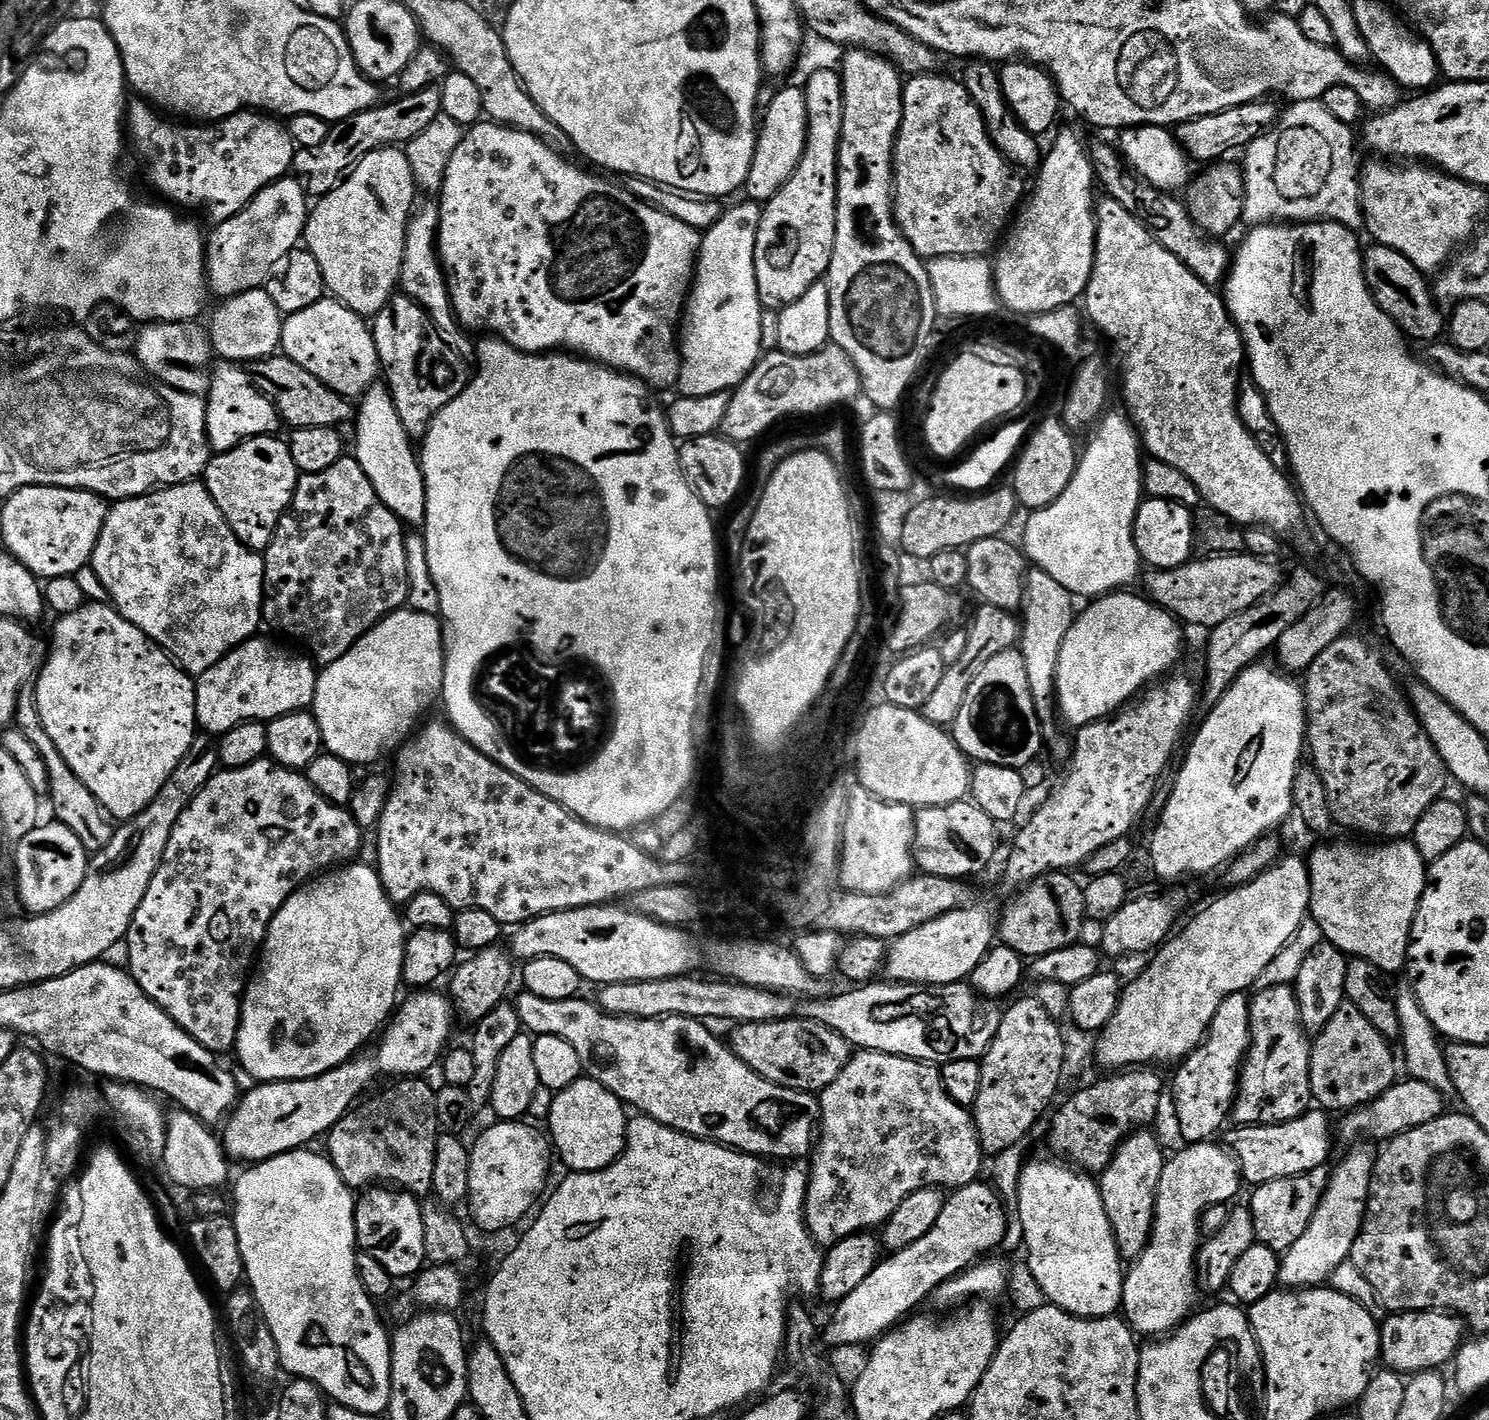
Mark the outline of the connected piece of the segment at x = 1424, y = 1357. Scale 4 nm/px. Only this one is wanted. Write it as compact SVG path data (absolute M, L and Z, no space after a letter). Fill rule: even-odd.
M1448 1310L1398 1312L1387 1318L1388 1321L1380 1324L1380 1355L1391 1371L1401 1374L1439 1369L1439 1364L1444 1364L1447 1360L1449 1363L1455 1357L1465 1339L1465 1321L1460 1321L1456 1314Z

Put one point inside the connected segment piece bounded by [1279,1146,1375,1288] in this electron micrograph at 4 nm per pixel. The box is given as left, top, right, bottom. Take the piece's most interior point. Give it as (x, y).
(1327, 1242)

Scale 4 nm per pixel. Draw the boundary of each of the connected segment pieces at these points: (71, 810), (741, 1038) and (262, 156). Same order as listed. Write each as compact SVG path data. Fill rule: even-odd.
M21 695L17 700L14 724L22 734L26 734L26 738L30 738L30 742L34 742L38 754L42 754L48 771L47 795L52 796L52 808L56 811L55 819L59 823L65 824L70 830L74 830L74 834L78 834L78 842L82 842L82 846L87 852L90 854L101 852L110 842L114 831L113 825L106 819L106 813L94 798L94 794L90 794L90 790L86 790L86 786L78 778L78 774L74 774L74 770L70 770L66 758L62 758L62 754L58 754L58 746L54 746L54 742L50 742L50 734L46 734L46 730L42 726L40 715L36 709L36 701L31 695Z
M784 1018L781 1020L767 1020L767 1022L739 1023L734 1029L730 1044L736 1056L742 1058L756 1073L775 1084L787 1088L799 1088L801 1092L813 1094L824 1090L826 1086L836 1080L838 1074L844 1071L845 1065L852 1059L852 1044L846 1034L829 1027L816 1020L800 1018ZM816 1044L816 1060L812 1070L812 1080L807 1080L810 1052ZM797 1056L797 1062L793 1062ZM820 1058L820 1070L818 1070Z
M143 99L133 101L126 108L131 151L136 151L149 186L160 195L157 197L181 209L221 208L225 217L234 216L266 185L289 175L298 148L275 115L236 110L215 122L173 122Z

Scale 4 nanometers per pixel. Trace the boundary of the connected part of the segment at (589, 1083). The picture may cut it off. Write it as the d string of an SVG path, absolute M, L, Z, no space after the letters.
M581 1078L555 1093L551 1099L552 1109L548 1112L547 1131L550 1133L555 1155L558 1160L560 1156L561 1162L568 1167L568 1170L573 1173L601 1172L603 1168L609 1168L616 1163L616 1159L623 1154L626 1147L629 1117L624 1116L625 1105L615 1094L606 1090L606 1086L602 1086L597 1080Z

